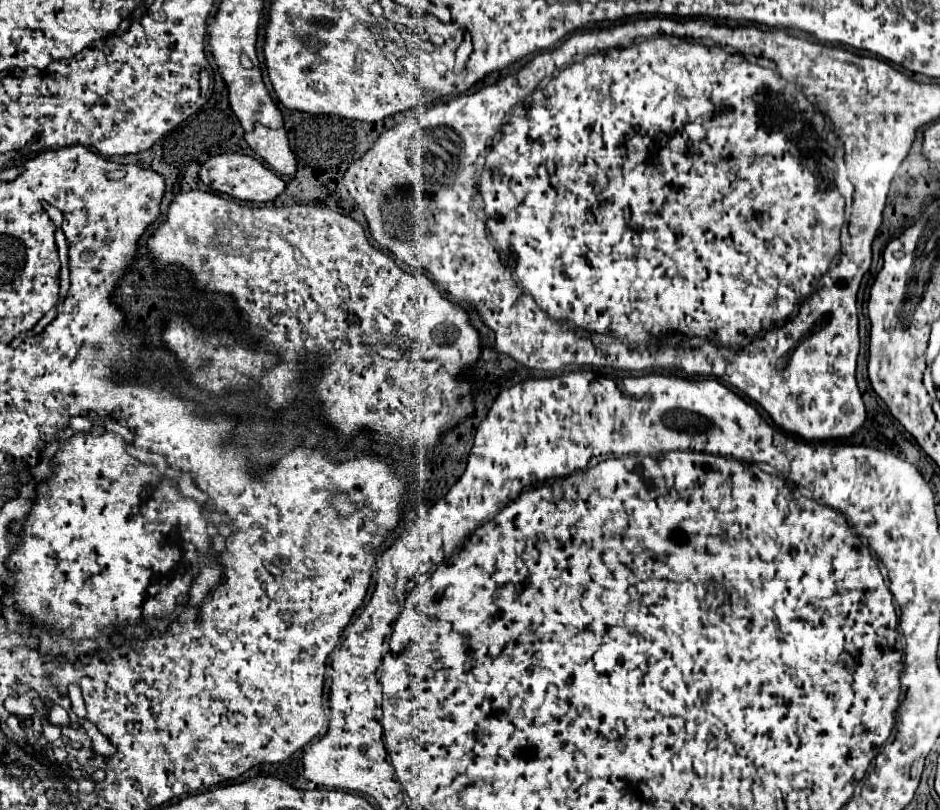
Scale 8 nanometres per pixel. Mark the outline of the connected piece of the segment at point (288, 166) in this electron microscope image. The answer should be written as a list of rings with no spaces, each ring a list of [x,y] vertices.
[[[256,124],[252,132],[244,134],[244,140],[260,158],[264,158],[270,164],[272,170],[286,176],[296,174],[296,158],[288,146],[284,128],[272,130]]]

